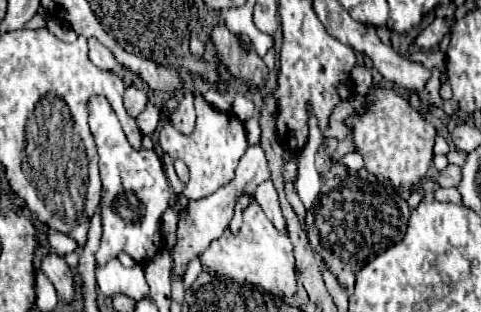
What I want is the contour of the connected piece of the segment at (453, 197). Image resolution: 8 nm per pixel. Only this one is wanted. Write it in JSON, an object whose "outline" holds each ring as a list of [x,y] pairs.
{"outline":[[[438,187],[434,191],[434,197],[436,197],[436,201],[444,201],[444,203],[458,203],[458,205],[462,203],[458,189],[442,189],[442,187]]]}

